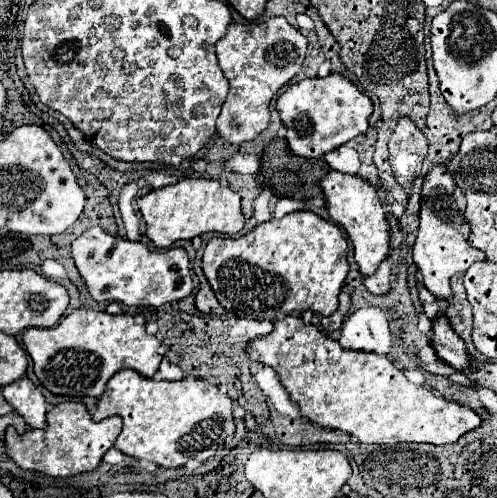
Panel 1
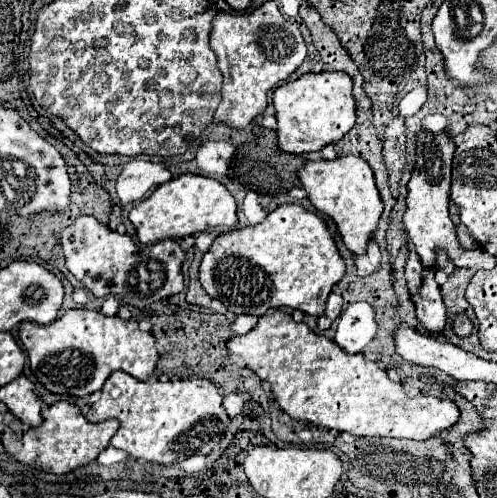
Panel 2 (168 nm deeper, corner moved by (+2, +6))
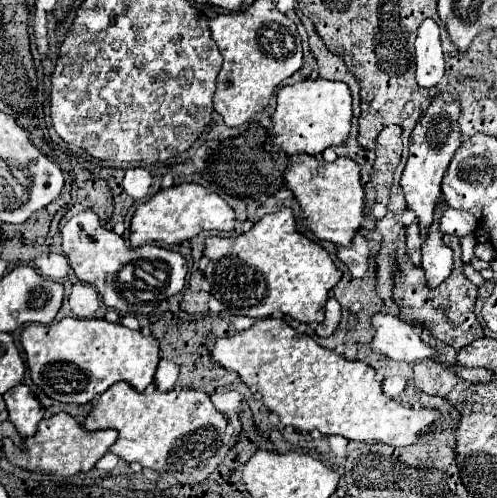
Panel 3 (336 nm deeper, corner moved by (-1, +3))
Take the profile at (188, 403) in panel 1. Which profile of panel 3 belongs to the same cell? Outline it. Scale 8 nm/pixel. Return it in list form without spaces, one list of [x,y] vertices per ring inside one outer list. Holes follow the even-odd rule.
[[[120,381],[100,395],[96,407],[84,421],[84,429],[116,429],[118,439],[110,447],[114,455],[126,463],[140,463],[142,467],[164,473],[198,467],[200,461],[210,459],[222,445],[226,419],[202,391],[172,389],[166,393],[138,393]]]

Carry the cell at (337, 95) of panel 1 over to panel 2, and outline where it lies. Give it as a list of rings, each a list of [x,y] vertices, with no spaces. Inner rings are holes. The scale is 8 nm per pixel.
[[[343,72],[303,74],[295,82],[283,84],[273,94],[277,110],[277,138],[279,148],[289,154],[305,154],[321,150],[327,144],[341,140],[357,120],[353,98],[353,78]]]

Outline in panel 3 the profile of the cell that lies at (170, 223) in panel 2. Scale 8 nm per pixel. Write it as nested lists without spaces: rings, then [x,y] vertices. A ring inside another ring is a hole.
[[[182,183],[170,189],[160,189],[146,203],[138,205],[130,225],[130,245],[132,247],[140,247],[144,243],[178,245],[186,239],[196,237],[200,231],[212,231],[212,229],[232,231],[234,223],[236,223],[234,211],[220,195],[204,189],[198,183]]]

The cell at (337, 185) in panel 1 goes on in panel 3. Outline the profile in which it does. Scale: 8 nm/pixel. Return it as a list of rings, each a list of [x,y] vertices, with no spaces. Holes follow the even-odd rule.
[[[298,155],[284,169],[284,181],[286,181],[286,187],[298,199],[302,209],[302,221],[310,233],[314,233],[318,239],[332,241],[344,247],[352,241],[352,237],[358,233],[364,221],[364,187],[360,183],[360,167],[350,157],[338,157],[334,163],[326,163],[324,159],[318,159],[318,157]]]

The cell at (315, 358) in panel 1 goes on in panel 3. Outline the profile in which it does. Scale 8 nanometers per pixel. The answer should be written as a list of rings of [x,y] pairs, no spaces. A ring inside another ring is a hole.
[[[258,319],[250,329],[218,339],[210,355],[224,369],[236,371],[248,387],[254,385],[262,395],[266,409],[276,413],[282,425],[292,425],[296,431],[318,429],[322,435],[342,435],[350,441],[388,443],[402,447],[416,443],[420,439],[420,433],[424,433],[436,419],[440,419],[440,413],[436,409],[412,409],[386,397],[380,389],[376,371],[370,365],[362,361],[348,361],[334,351],[320,347],[312,337],[300,335],[284,319]]]

